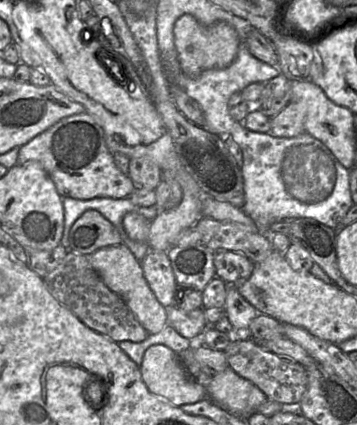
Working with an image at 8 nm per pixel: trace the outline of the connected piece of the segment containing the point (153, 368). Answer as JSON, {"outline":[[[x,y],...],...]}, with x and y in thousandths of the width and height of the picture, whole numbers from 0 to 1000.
{"outline":[[[462,812],[412,819],[389,866],[415,918],[490,955],[580,936],[577,913],[524,880],[499,833]]]}

